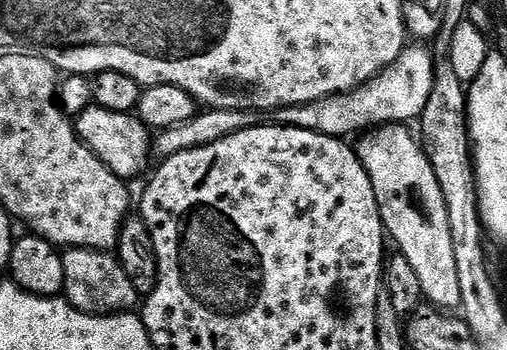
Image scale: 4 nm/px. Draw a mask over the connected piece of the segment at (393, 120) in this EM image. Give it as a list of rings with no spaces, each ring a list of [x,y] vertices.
[[[431,50],[411,51],[401,55],[394,66],[386,68],[377,78],[357,87],[355,91],[332,95],[329,99],[307,103],[302,107],[285,107],[279,112],[279,122],[344,139],[355,131],[364,133],[385,125],[408,125],[411,119],[419,120],[430,101],[430,95],[434,93],[437,62]]]

